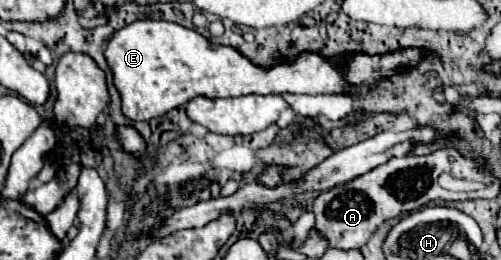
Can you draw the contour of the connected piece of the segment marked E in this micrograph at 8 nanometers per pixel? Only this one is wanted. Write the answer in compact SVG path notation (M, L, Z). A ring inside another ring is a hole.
M137 20L123 30L119 30L111 42L107 44L105 58L113 70L115 86L121 92L123 100L123 114L131 118L133 122L137 120L151 120L157 116L167 114L167 110L173 110L175 106L181 106L189 102L195 96L207 96L207 98L227 98L227 96L245 96L245 94L341 94L349 90L349 86L375 86L379 80L391 78L395 74L403 74L413 70L423 58L429 56L429 50L425 48L399 48L387 54L347 54L345 64L335 64L333 60L317 54L317 52L301 52L299 58L289 60L289 62L279 62L273 64L271 68L263 68L253 64L247 56L243 56L239 50L231 46L221 46L221 44L211 44L207 38L203 38L195 30L187 30L179 24L165 22L165 20Z

